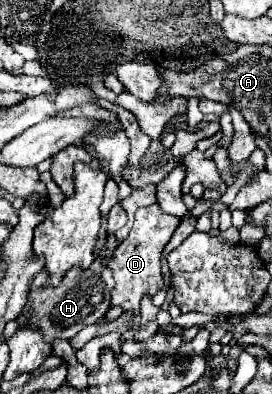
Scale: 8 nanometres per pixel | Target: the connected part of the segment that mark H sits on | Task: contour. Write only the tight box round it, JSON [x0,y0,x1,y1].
[17,234,119,342]

